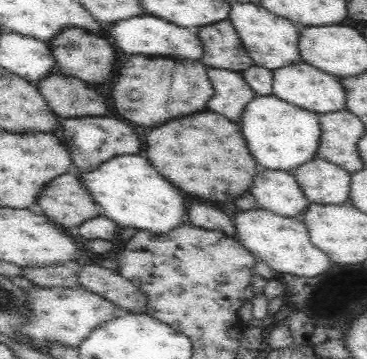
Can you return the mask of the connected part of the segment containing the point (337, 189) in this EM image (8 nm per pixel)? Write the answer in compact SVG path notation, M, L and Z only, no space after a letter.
M316 156L290 172L310 203L341 205L349 202L351 173L347 169Z

